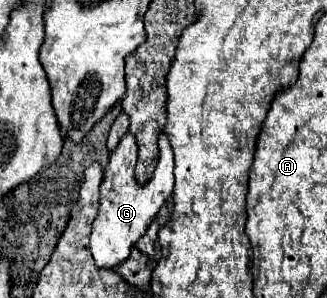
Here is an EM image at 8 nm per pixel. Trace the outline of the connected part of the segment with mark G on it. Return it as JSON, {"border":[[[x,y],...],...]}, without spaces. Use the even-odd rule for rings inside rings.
{"border":[[[165,132],[159,136],[159,162],[151,180],[143,186],[135,180],[135,166],[138,157],[138,146],[133,135],[125,134],[119,146],[111,152],[105,176],[99,188],[99,214],[91,230],[91,252],[99,268],[115,268],[129,256],[131,246],[145,234],[151,220],[157,216],[163,202],[173,192],[173,150]]]}

